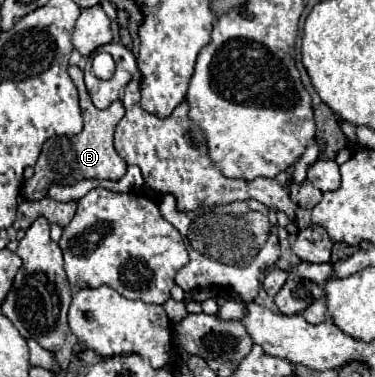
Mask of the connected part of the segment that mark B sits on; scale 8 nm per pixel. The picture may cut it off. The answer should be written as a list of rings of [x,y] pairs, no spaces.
[[[70,67],[68,69],[72,81],[78,87],[80,95],[80,109],[84,117],[84,129],[78,135],[72,137],[50,137],[46,145],[42,147],[40,159],[34,167],[34,177],[28,179],[22,187],[22,197],[24,199],[44,199],[46,197],[46,187],[56,183],[56,185],[74,185],[82,179],[120,179],[126,173],[126,161],[116,153],[114,149],[114,129],[118,121],[124,117],[124,105],[122,101],[114,101],[106,109],[96,109],[94,103],[90,101],[90,95],[84,85],[84,73],[80,67]]]

